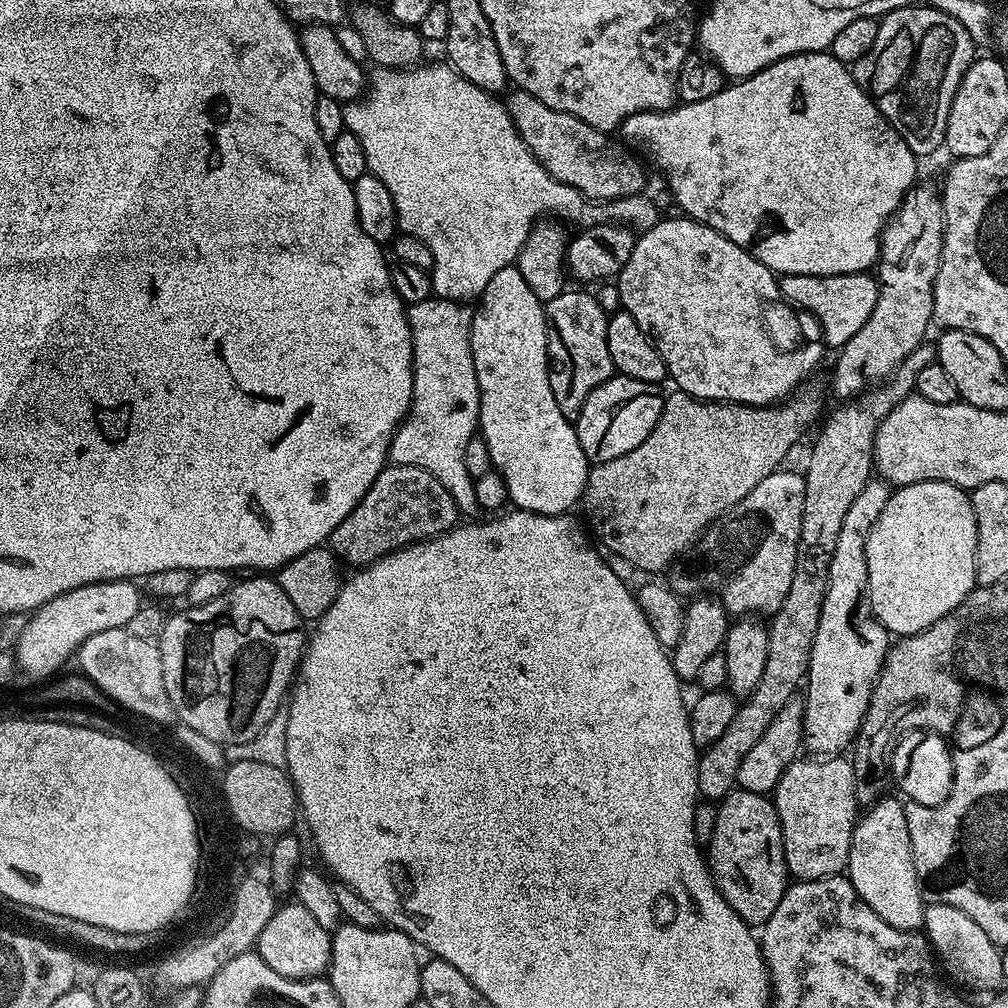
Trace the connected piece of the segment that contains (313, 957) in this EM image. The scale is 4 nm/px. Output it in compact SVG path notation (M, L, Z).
M295 902L277 907L276 912L262 926L262 934L256 939L254 951L257 956L270 966L270 970L278 970L291 980L315 980L323 977L332 961L332 932L318 926L317 920L306 910L306 906Z

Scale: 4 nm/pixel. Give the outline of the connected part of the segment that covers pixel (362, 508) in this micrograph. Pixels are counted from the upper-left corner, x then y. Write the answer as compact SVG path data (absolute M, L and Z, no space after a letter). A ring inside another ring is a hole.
M392 464L380 471L378 478L374 478L374 486L366 490L362 502L358 502L358 506L354 506L354 510L350 510L350 514L346 514L342 522L338 522L330 537L330 549L337 560L345 565L353 564L351 567L356 570L367 568L375 560L380 560L399 548L405 548L408 544L431 540L433 536L449 532L451 528L457 527L461 516L460 507L456 505L454 498L450 498L450 490L446 490L446 486L442 486L442 482L434 478L434 474L418 466Z

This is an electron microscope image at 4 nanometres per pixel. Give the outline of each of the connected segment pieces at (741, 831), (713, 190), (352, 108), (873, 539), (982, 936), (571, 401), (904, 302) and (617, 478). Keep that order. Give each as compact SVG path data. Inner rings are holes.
M729 792L716 809L714 834L706 845L706 859L717 890L730 902L734 914L750 926L764 925L778 902L782 902L782 894L790 883L775 803L758 792Z
M831 51L823 52L803 52L797 56L787 56L778 62L774 62L770 66L766 66L755 76L746 76L737 79L735 82L729 83L723 87L720 92L713 94L710 98L705 98L700 102L690 102L689 104L680 102L675 106L663 112L639 112L630 118L626 118L618 129L619 135L622 137L624 144L639 154L641 157L649 156L656 163L658 171L664 175L664 180L668 183L668 188L672 191L672 196L676 199L676 204L681 208L683 215L689 220L696 220L700 224L710 226L714 230L718 230L718 234L722 234L726 238L730 238L730 242L734 242L738 246L742 246L754 258L758 258L758 262L762 262L766 267L774 273L789 276L790 274L814 274L815 276L833 276L834 274L854 274L855 272L868 272L871 264L877 263L876 255L880 252L880 231L884 228L884 223L892 216L892 211L899 206L904 200L904 195L912 188L912 183L916 180L916 164L918 157L910 150L910 146L906 146L906 142L894 130L894 126L886 119L878 110L875 102L868 97L867 92L862 90L862 86L858 86L858 82L853 78L849 65L843 64L841 60L836 60Z
M447 62L432 64L429 68L424 67L379 69L375 73L377 76L373 80L371 77L367 81L364 95L359 100L344 104L344 126L347 131L355 134L358 142L362 142L362 150L366 154L366 162L368 163L368 172L376 176L378 182L382 182L382 186L386 186L386 190L390 190L390 198L394 198L394 210L396 211L396 223L399 231L403 235L418 238L422 242L426 242L426 246L430 246L430 254L434 254L434 266L430 273L432 290L439 299L461 302L475 301L482 294L482 290L486 290L490 278L494 278L494 274L498 274L498 270L515 265L516 257L519 256L530 230L541 218L553 216L560 222L573 220L574 223L581 223L580 225L584 226L615 222L631 226L636 230L652 228L656 225L656 221L661 219L662 212L656 209L655 202L646 196L647 194L623 196L611 202L601 203L599 206L589 202L585 199L583 193L574 186L558 181L544 169L538 158L527 148L526 142L519 136L514 122L511 121L511 114L508 112L507 107L501 101L499 104L496 101L499 99L493 93L482 90L478 86L474 86L474 82L462 78L462 74L458 74L455 68Z
M923 480L899 485L893 491L878 522L866 538L868 604L878 622L893 637L913 636L926 630L938 618L950 614L977 587L974 554L978 546L978 526L971 495L945 480Z
M929 904L924 909L922 932L928 937L943 971L948 971L957 985L965 984L966 987L977 988L980 992L986 991L987 988L996 990L1001 987L1000 983L1005 979L1002 974L1001 949L994 942L990 942L990 937L982 931L978 922L974 922L974 918L970 918L970 914L954 910L954 906Z
M565 290L558 298L547 301L548 313L548 373L550 390L558 401L558 410L575 418L586 398L598 385L614 375L610 350L606 346L606 326L609 313L602 310L595 295L589 292Z
M932 198L932 201L924 208L924 221L920 224L920 229L916 232L916 237L908 244L908 249L904 252L900 264L879 265L878 283L878 303L874 305L874 310L870 318L862 325L862 330L850 338L835 353L836 365L832 368L832 388L840 398L855 398L861 392L878 385L887 380L892 372L912 353L913 350L925 343L928 332L928 324L933 323L932 307L934 306L934 282L938 278L938 266L942 258L942 242L944 241L944 212L940 209L939 199Z
M816 378L809 379L787 402L762 408L696 400L685 392L669 391L664 398L662 414L646 442L634 446L634 450L622 454L622 458L610 458L610 462L589 467L582 509L588 515L587 527L591 535L597 541L600 539L614 555L629 560L644 572L671 569L681 559L679 556L688 547L689 551L715 520L742 502L762 478L783 465L780 463L787 458L788 451L807 434L808 424L821 419L823 408L824 388Z

